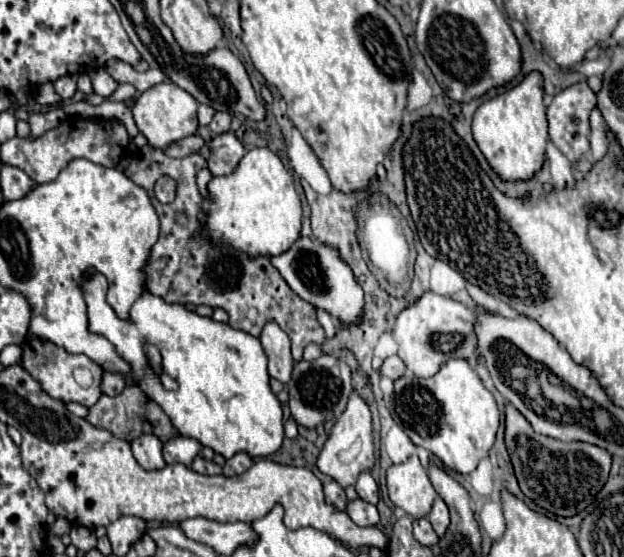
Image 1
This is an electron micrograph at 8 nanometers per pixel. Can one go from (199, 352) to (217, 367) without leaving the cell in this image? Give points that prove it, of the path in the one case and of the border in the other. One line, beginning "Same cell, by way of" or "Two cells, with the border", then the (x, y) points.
Same cell, by way of (210, 356)

